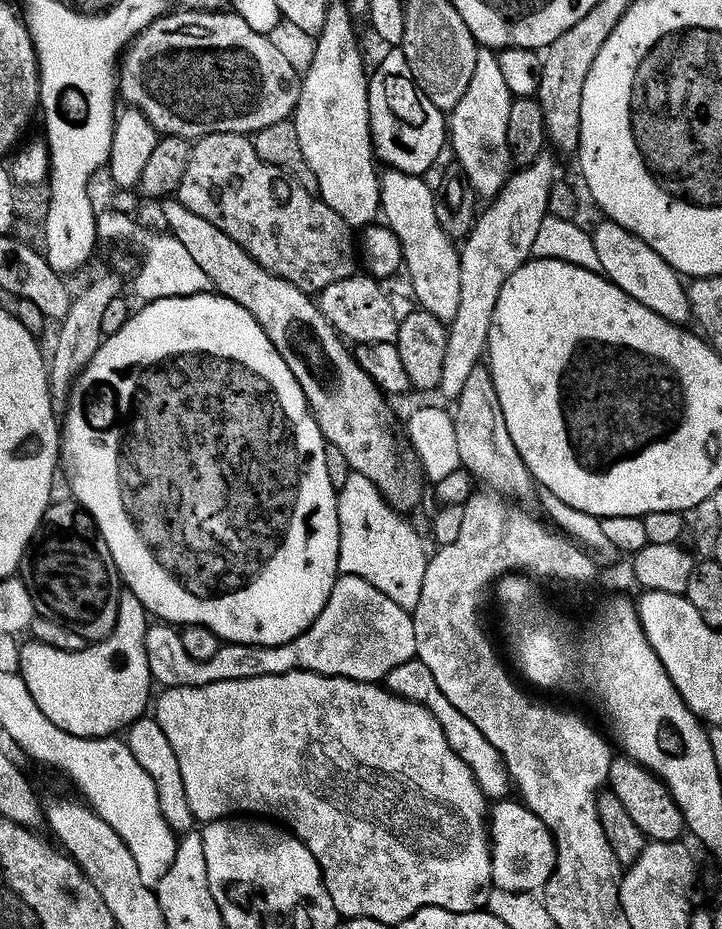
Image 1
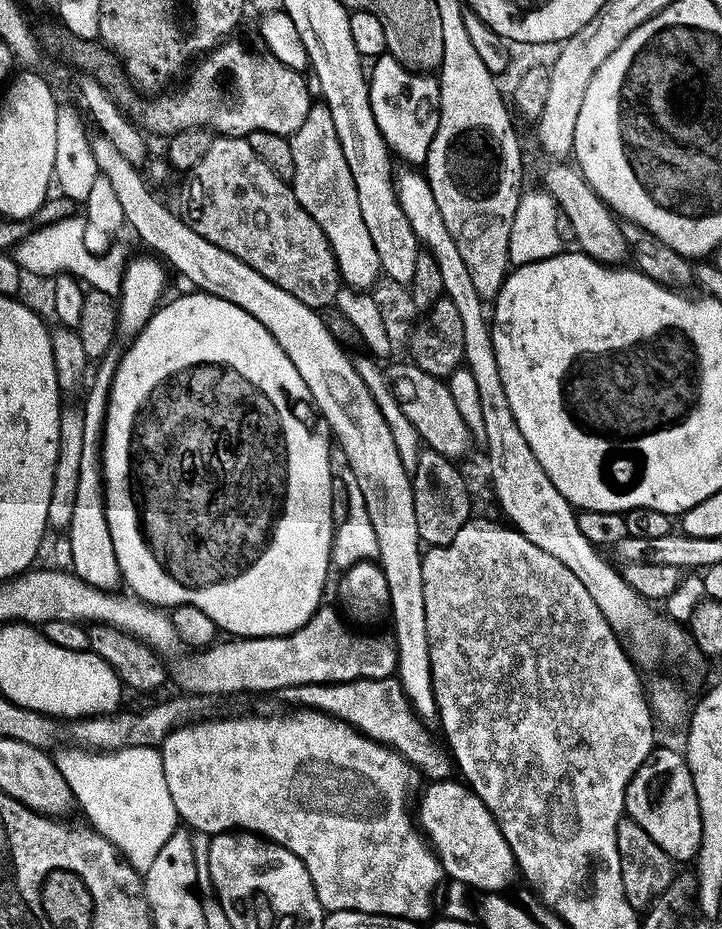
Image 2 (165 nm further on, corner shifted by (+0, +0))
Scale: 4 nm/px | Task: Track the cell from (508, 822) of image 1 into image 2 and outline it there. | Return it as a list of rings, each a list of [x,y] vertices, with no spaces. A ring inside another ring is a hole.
[[[434,780],[431,781],[428,785],[429,788],[425,790],[424,793],[420,796],[420,820],[418,816],[418,824],[422,829],[423,835],[427,838],[429,845],[433,848],[433,851],[436,854],[436,857],[440,864],[443,866],[443,870],[445,875],[451,880],[464,884],[469,889],[480,890],[482,894],[496,894],[502,891],[512,880],[517,877],[518,867],[516,864],[516,858],[513,856],[513,851],[509,846],[509,842],[506,841],[505,835],[501,832],[500,824],[496,820],[496,816],[493,812],[486,806],[483,800],[481,800],[480,796],[477,795],[475,791],[473,791],[467,783],[458,780],[458,782],[454,782],[452,780]]]

